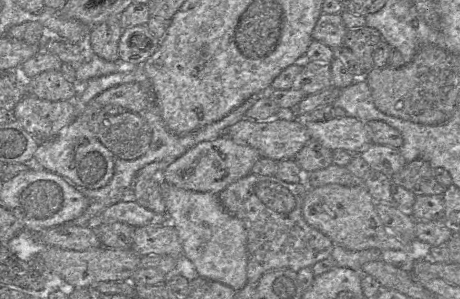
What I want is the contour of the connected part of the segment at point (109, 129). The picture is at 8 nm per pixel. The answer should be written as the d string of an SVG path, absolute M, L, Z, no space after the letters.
M100 110L90 120L90 129L116 158L124 160L141 157L151 143L146 121L129 111L111 116Z

